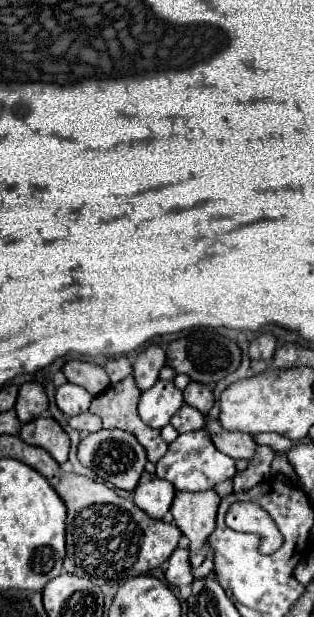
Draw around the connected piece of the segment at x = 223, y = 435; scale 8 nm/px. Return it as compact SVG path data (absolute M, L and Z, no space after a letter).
M207 417L207 425L205 429L211 433L211 439L215 441L215 447L233 457L233 459L245 459L245 461L251 461L253 455L257 453L257 443L251 435L245 435L245 433L227 433L221 429L221 423L215 421L215 419L209 419Z

